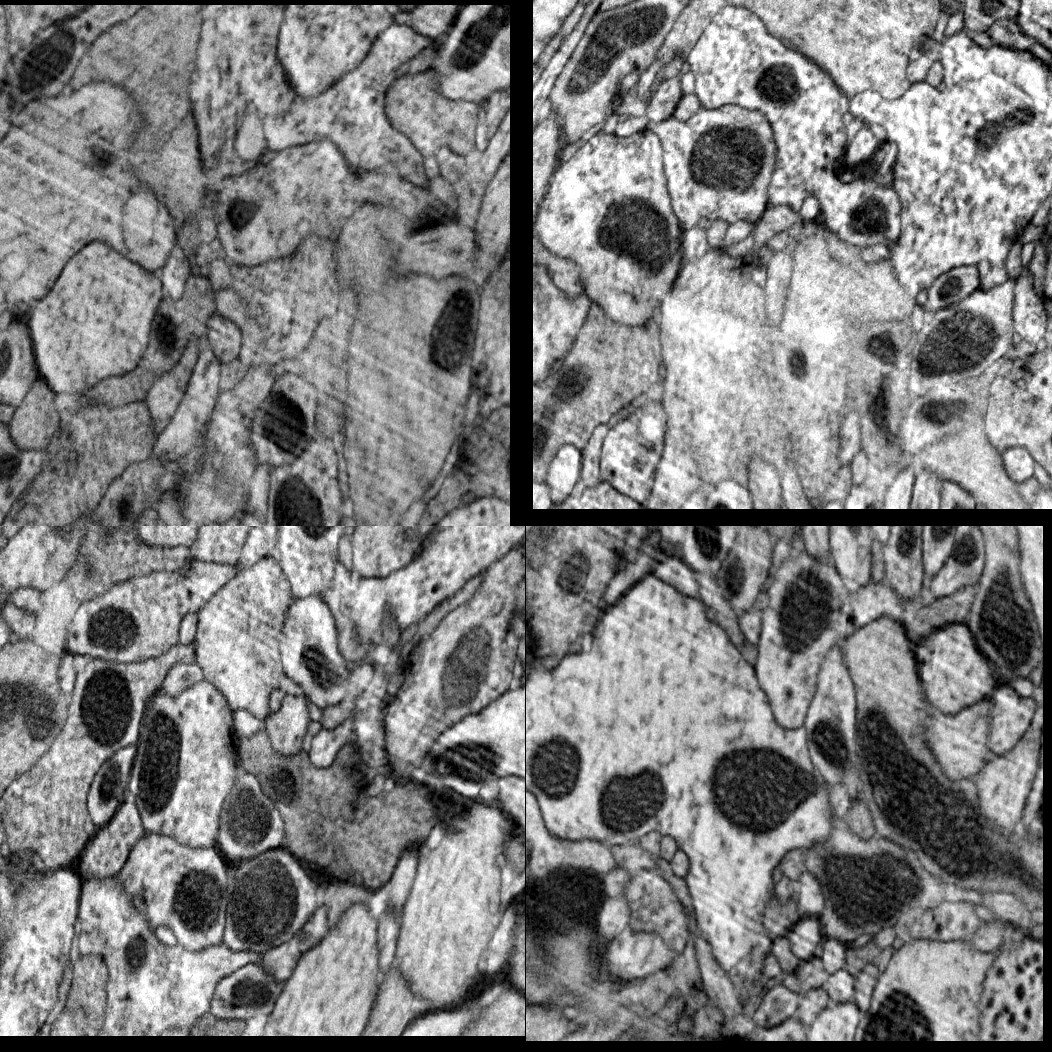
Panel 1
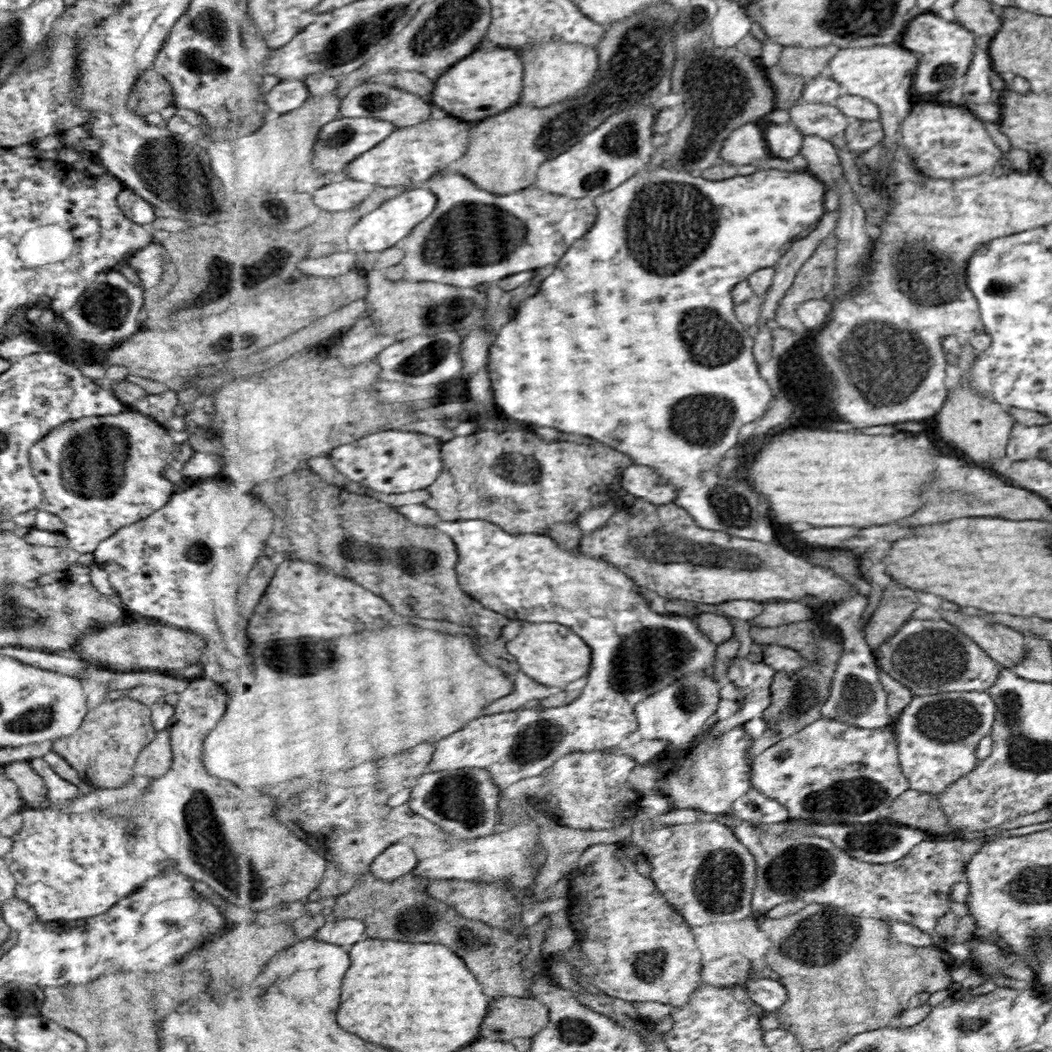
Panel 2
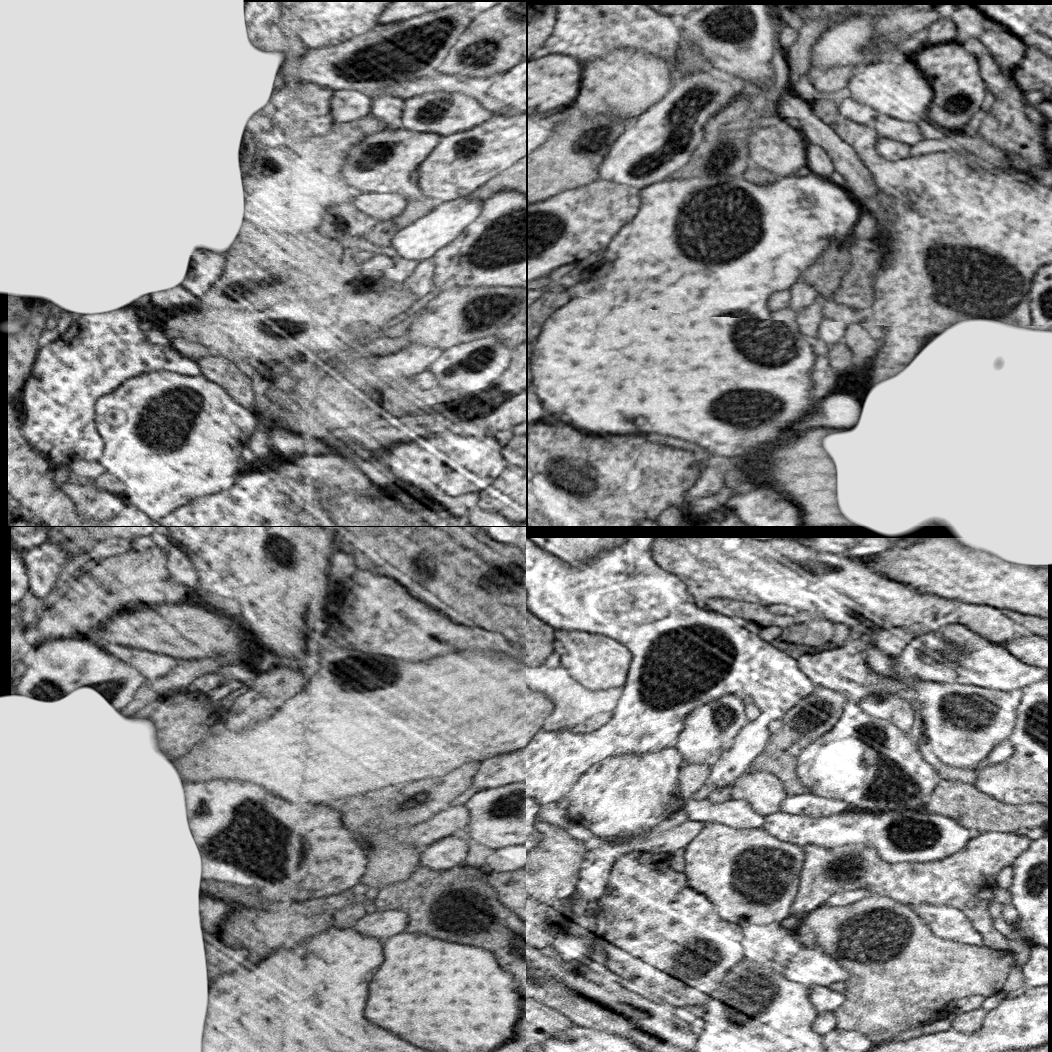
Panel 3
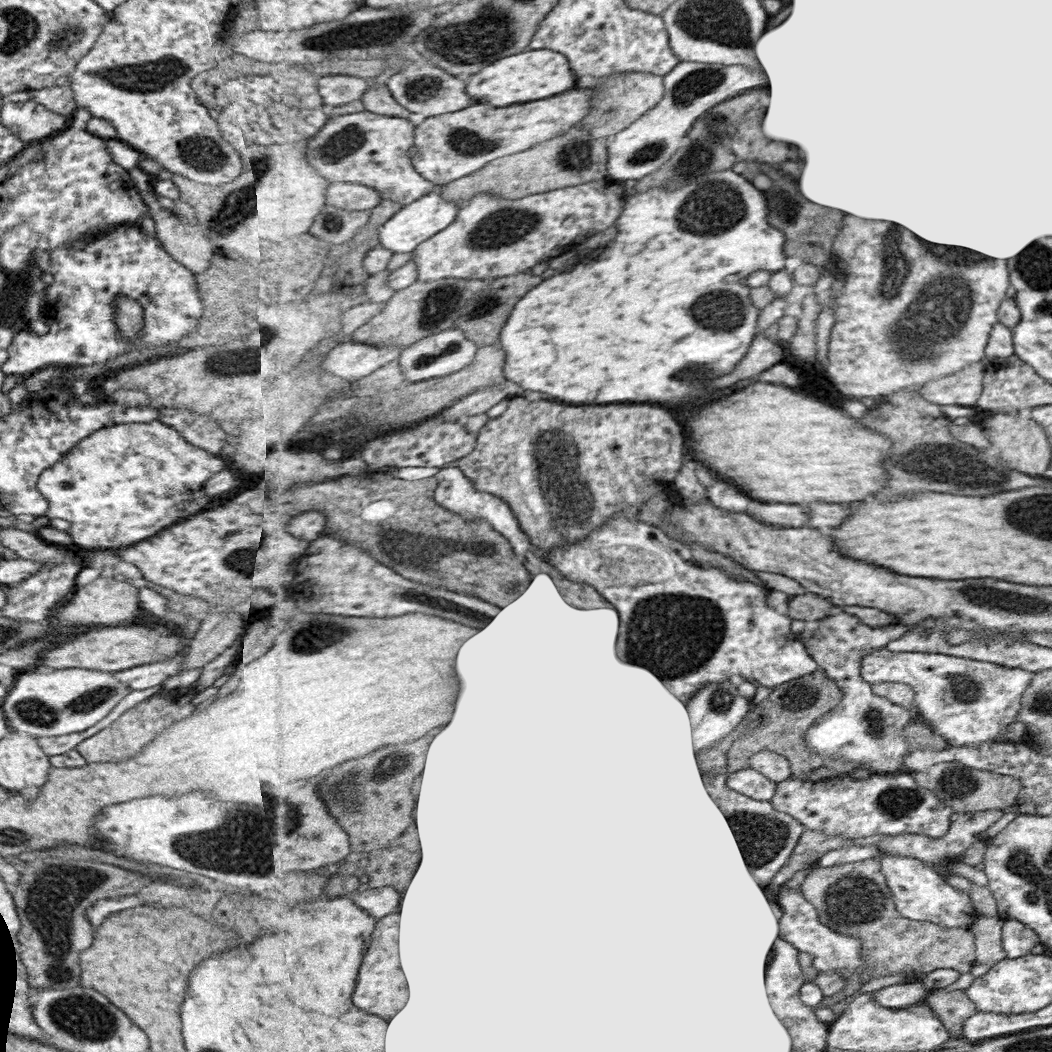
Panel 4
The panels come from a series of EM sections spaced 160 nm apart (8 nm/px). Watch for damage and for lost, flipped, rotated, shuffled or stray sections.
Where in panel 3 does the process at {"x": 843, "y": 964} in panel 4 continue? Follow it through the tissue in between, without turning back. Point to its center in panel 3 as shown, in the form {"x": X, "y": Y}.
{"x": 811, "y": 965}

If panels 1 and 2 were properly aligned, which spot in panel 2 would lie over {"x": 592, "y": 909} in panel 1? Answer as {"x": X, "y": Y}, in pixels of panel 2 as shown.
{"x": 832, "y": 341}

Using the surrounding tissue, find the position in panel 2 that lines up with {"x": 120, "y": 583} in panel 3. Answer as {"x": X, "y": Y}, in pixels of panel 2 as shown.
{"x": 60, "y": 608}

